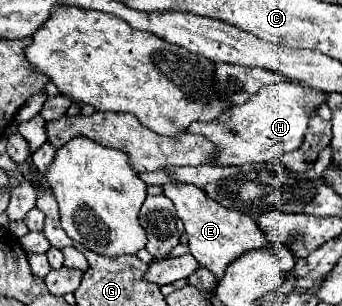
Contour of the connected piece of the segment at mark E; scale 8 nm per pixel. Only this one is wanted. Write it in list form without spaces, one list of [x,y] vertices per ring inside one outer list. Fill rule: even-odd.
[[[164,184],[164,196],[168,196],[180,220],[184,222],[186,234],[188,234],[188,246],[190,254],[204,266],[208,268],[216,280],[222,280],[224,270],[228,264],[232,264],[236,258],[240,258],[244,252],[258,250],[258,248],[268,248],[266,236],[258,230],[256,222],[248,214],[240,214],[236,210],[224,208],[218,202],[212,202],[200,188],[190,186],[190,184]]]

